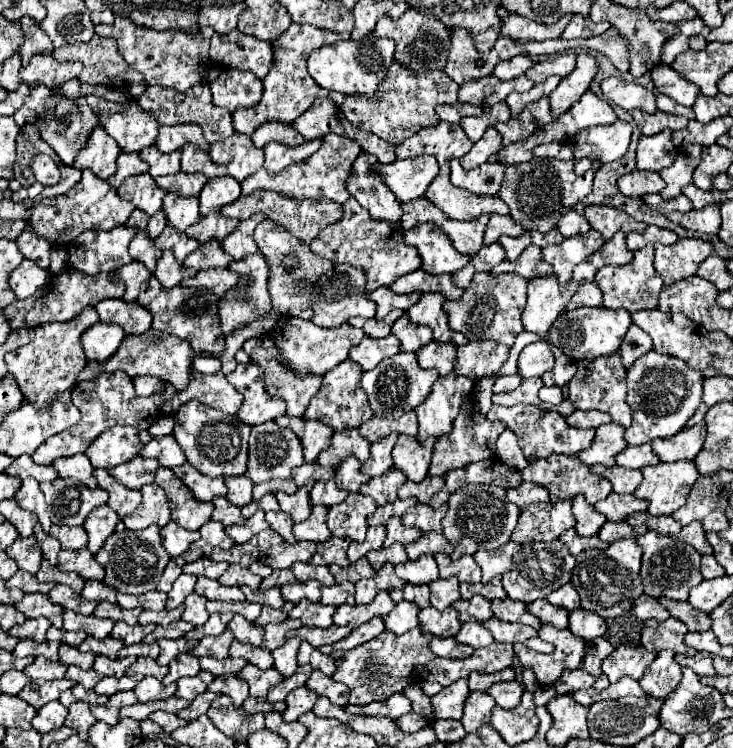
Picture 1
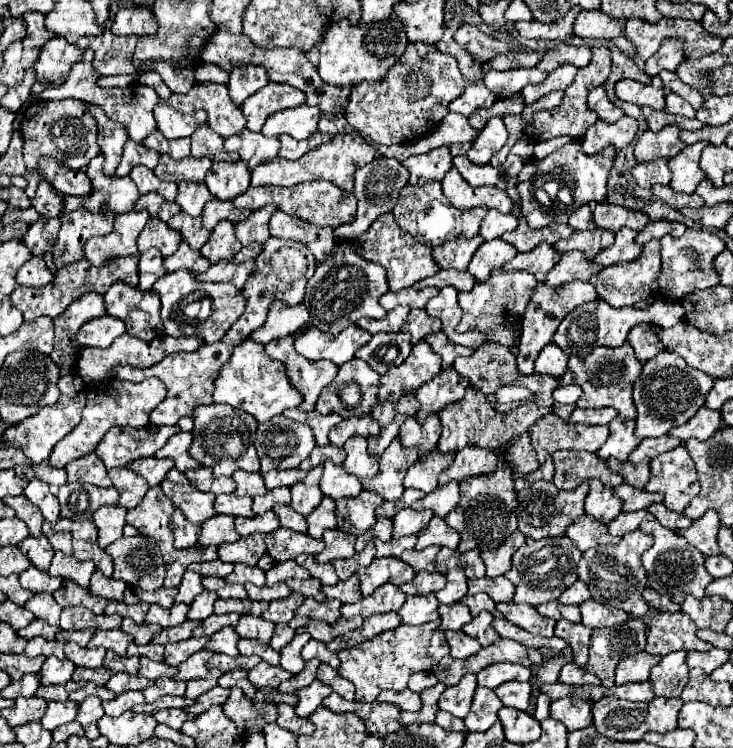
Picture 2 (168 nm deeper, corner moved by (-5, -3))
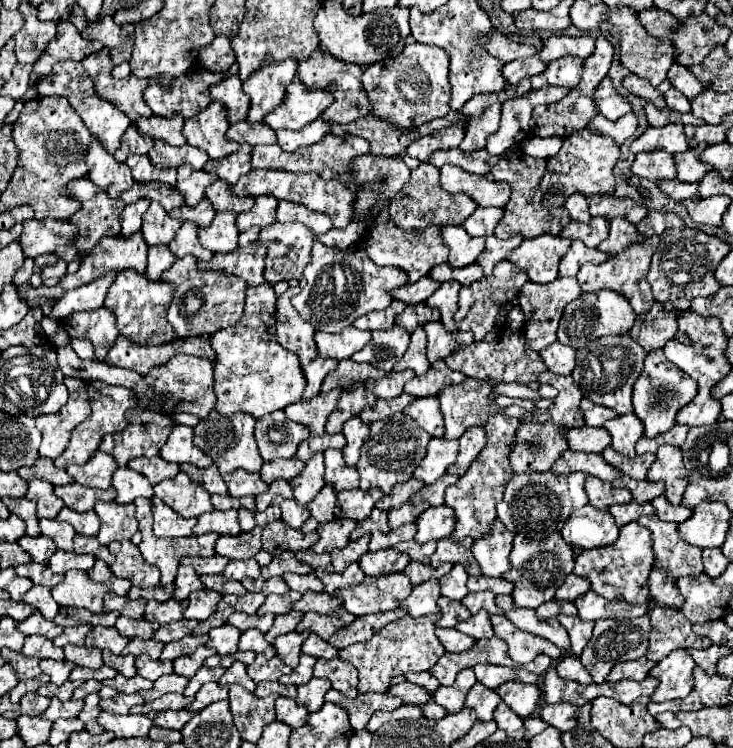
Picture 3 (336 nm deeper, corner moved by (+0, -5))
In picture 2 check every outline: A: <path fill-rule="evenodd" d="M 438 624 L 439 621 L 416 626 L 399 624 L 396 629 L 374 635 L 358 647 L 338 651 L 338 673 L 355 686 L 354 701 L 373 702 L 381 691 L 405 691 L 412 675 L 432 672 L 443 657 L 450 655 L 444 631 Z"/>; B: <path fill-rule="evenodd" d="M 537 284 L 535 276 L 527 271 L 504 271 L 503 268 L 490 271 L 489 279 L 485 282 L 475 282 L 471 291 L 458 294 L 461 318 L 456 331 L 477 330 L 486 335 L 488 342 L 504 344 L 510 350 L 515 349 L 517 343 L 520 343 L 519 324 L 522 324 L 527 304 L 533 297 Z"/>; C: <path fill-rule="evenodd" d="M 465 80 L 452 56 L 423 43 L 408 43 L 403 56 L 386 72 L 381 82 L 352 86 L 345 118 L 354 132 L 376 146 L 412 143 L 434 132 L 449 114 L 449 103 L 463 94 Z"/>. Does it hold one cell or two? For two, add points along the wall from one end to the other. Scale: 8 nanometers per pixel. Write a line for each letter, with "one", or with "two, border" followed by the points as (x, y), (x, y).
A: one
B: one
C: one

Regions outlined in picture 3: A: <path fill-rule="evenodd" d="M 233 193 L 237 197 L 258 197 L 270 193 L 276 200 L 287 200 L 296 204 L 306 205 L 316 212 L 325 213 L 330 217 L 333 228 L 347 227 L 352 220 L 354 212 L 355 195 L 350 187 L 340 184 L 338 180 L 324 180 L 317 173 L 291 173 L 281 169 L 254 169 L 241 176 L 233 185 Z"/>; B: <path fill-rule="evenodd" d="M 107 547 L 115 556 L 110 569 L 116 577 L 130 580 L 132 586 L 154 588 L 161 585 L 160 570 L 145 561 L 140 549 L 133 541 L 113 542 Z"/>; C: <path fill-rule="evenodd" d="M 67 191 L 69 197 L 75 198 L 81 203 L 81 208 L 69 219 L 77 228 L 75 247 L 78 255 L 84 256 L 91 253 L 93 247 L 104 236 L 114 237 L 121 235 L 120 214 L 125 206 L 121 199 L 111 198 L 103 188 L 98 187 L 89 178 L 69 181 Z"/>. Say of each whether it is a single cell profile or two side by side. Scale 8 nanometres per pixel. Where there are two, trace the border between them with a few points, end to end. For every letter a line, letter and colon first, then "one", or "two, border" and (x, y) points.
A: one
B: one
C: one

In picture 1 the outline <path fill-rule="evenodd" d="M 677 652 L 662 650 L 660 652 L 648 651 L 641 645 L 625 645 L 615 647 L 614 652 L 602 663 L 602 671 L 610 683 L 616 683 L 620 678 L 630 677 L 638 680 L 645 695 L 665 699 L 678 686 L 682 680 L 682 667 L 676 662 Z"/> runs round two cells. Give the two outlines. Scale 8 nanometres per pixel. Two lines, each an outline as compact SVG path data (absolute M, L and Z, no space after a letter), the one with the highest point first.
M625 645L615 647L614 652L609 654L601 667L610 683L616 683L623 677L639 681L656 656L657 652L648 651L641 645Z
M669 649L657 652L656 659L639 680L645 695L665 699L678 686L683 675L675 660L676 653Z

